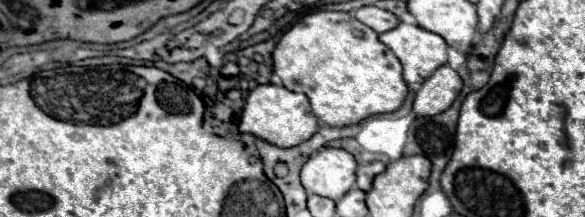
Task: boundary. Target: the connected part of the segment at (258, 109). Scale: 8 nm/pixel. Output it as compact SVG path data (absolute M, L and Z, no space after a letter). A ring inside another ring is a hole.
M273 71L269 83L257 85L249 93L249 97L245 99L245 107L243 107L243 115L241 115L241 123L239 123L241 133L257 135L277 147L295 147L295 145L307 141L317 131L317 127L319 127L319 121L313 115L305 93L293 93L293 91L285 89L281 77L275 71Z

